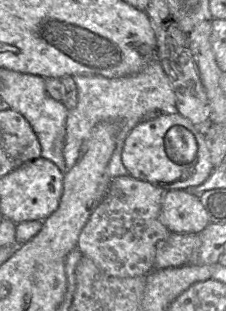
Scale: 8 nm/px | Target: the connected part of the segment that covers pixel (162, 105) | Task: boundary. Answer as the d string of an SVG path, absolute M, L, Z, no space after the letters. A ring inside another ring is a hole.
M157 57L150 60L138 73L120 77L75 75L72 76L78 92L75 108L68 111L66 135L63 147L65 169L70 170L76 163L83 142L89 137L92 129L100 122L115 122L120 125L116 137L116 146L108 164L111 179L129 175L122 163L124 142L130 131L140 122L146 113L152 110L163 112L175 111L176 96L169 77L164 72Z

